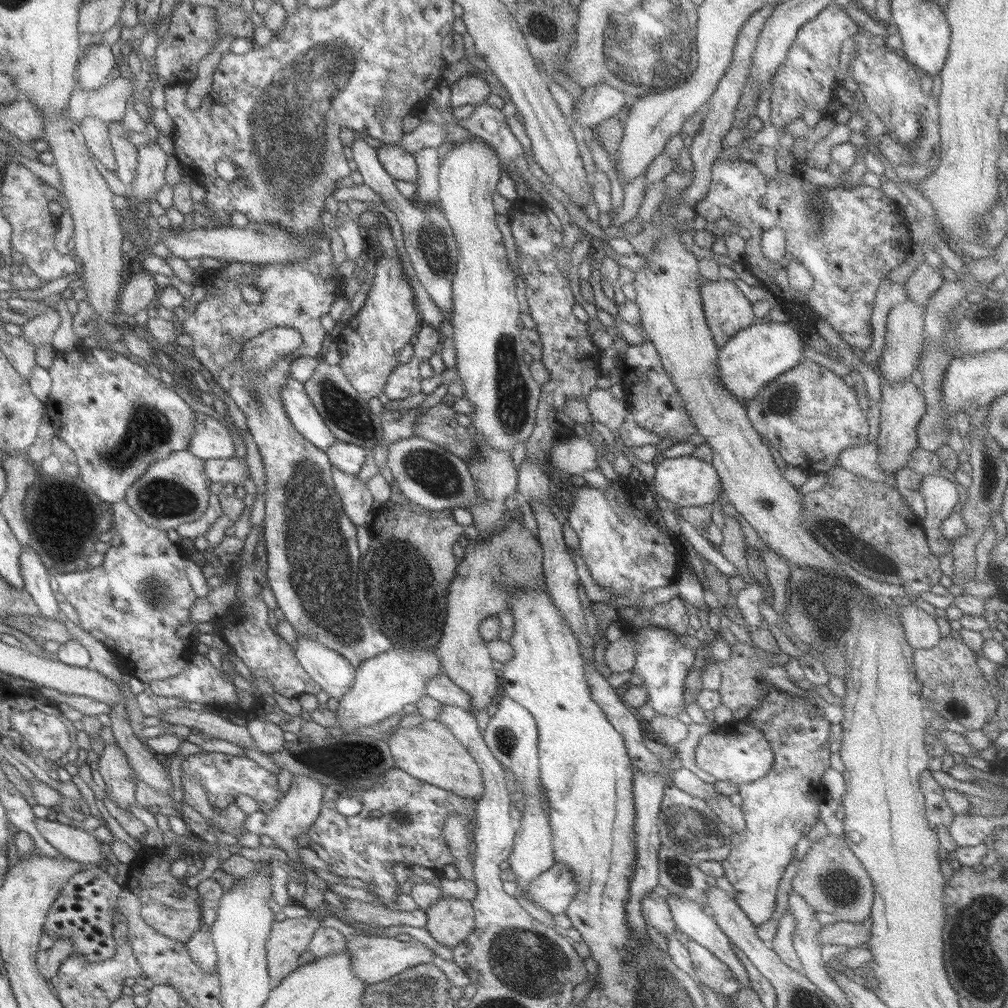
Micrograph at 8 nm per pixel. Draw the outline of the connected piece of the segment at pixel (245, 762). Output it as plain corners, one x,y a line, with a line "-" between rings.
217,752
193,754
180,763
179,771
184,776
197,778
201,783
207,802
216,809
232,804
236,796
249,796
259,804
259,811
269,812
279,797
275,775
267,772
247,757
230,756

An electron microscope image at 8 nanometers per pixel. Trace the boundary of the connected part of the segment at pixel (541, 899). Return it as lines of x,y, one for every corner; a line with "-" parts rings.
553,863
527,884
527,899
551,916
564,914
577,892
573,873
561,863

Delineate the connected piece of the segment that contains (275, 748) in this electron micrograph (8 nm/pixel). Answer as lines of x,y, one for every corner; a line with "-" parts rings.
263,715
261,720
256,719
251,720
251,722
246,722
244,728
246,729
247,735
251,738
254,748
260,753
271,755
272,753
277,753
285,745
283,739
284,732
282,732
275,724
266,722
263,719

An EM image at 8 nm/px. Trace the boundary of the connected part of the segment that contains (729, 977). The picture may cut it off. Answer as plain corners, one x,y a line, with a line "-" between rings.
683,939
683,944
690,956
693,973
701,985
723,996
733,996
740,990
739,982
727,965
692,940

